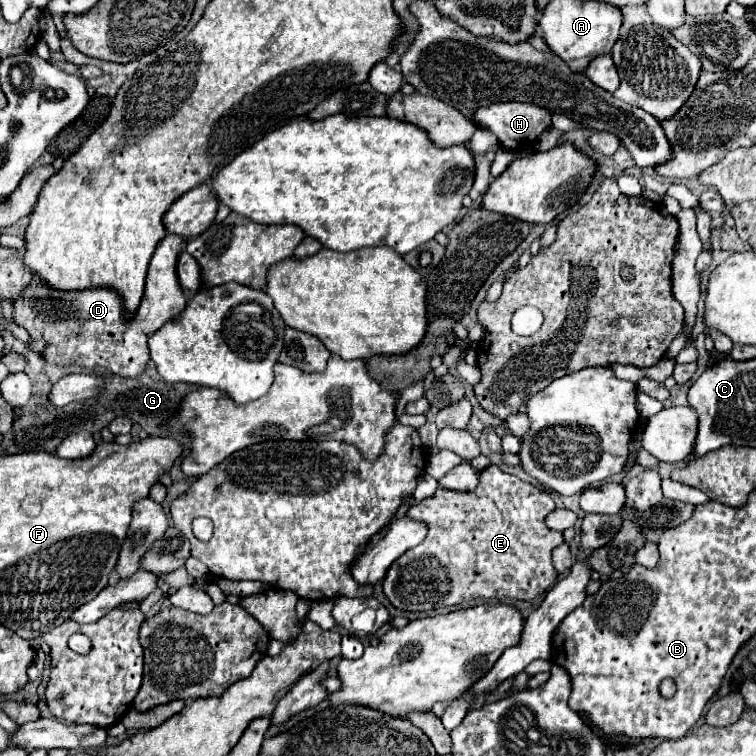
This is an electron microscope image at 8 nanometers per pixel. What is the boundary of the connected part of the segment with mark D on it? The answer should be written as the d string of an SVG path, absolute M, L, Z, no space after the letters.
M167 234L161 240L149 262L145 294L131 320L125 319L123 300L112 289L89 288L83 292L55 292L55 288L47 288L47 284L43 284L35 274L27 284L27 292L23 292L23 300L15 300L15 304L11 304L13 318L29 332L31 342L47 342L41 356L49 364L63 368L83 366L89 370L103 366L121 378L141 376L149 362L149 336L153 336L167 320L173 320L179 312L183 312L187 304L183 288L179 286L175 276L177 256L183 246L185 240L175 234Z

